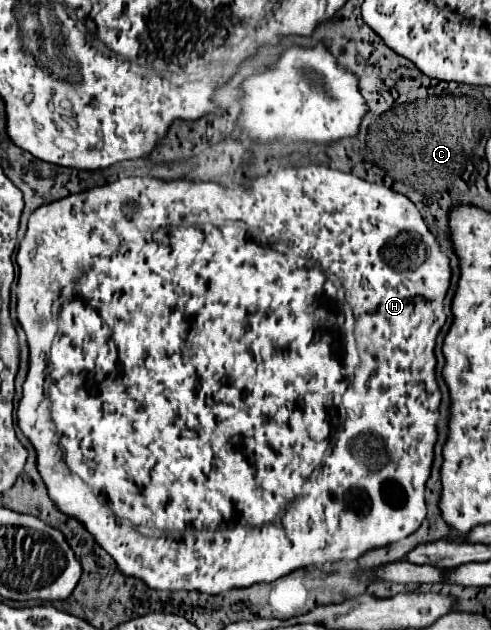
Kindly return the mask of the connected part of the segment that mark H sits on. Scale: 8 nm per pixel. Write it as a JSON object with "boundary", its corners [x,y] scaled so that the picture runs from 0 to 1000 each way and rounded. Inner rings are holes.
{"boundary":[[[629,262],[629,265],[601,265],[601,268],[564,268],[564,271],[556,271],[556,275],[544,275],[544,278],[540,278],[540,281],[523,281],[523,284],[519,284],[519,287],[511,287],[511,290],[495,290],[495,294],[483,294],[483,297],[475,297],[475,300],[462,300],[462,297],[450,297],[450,294],[442,294],[442,290],[430,290],[430,287],[422,287],[422,290],[401,290],[401,287],[389,287],[389,290],[385,290],[385,287],[369,287],[369,284],[365,284],[365,287],[344,287],[344,290],[340,290],[340,287],[324,287],[324,284],[295,284],[295,281],[263,281],[263,284],[246,284],[246,287],[234,287],[234,290],[226,290],[226,294],[210,294],[210,297],[189,297],[189,300],[181,300],[181,303],[169,303],[169,306],[153,306],[153,310],[141,310],[141,313],[132,313],[132,316],[120,316],[120,319],[112,319],[112,322],[96,322],[96,325],[88,325],[88,329],[79,329],[79,332],[71,332],[71,335],[67,335],[67,338],[63,338],[63,344],[59,344],[59,357],[55,357],[55,370],[51,370],[51,379],[47,379],[47,383],[43,383],[43,389],[39,389],[39,398],[35,398],[35,421],[39,421],[39,446],[35,446],[35,506],[39,506],[39,513],[43,513],[43,516],[47,516],[47,522],[51,522],[51,529],[55,529],[55,541],[59,541],[59,560],[63,560],[63,573],[59,573],[59,592],[55,592],[55,597],[53,597],[53,603],[51,603],[51,606],[49,606],[49,610],[47,610],[47,627],[45,627],[45,630],[43,630],[43,640],[39,640],[39,643],[37,643],[37,648],[35,648],[35,673],[37,673],[37,676],[39,676],[39,679],[41,679],[41,681],[43,681],[43,684],[45,684],[45,686],[47,686],[47,687],[51,687],[51,690],[55,690],[55,694],[59,694],[59,697],[63,697],[63,703],[67,703],[67,710],[71,710],[71,713],[75,713],[75,725],[79,725],[79,751],[84,751],[84,760],[88,760],[88,763],[100,763],[100,773],[96,773],[96,779],[100,779],[100,789],[104,789],[104,792],[108,792],[108,795],[112,795],[112,798],[116,798],[116,805],[120,805],[120,808],[124,808],[124,811],[128,811],[128,814],[132,814],[132,817],[145,817],[145,821],[153,821],[153,824],[161,824],[161,827],[165,827],[165,830],[169,830],[169,833],[173,833],[173,837],[177,837],[177,843],[181,843],[181,846],[189,846],[189,852],[193,852],[193,856],[198,856],[198,862],[202,862],[202,865],[210,865],[210,871],[214,871],[214,875],[222,875],[222,881],[230,881],[230,887],[234,887],[234,894],[238,894],[238,900],[242,900],[242,903],[246,903],[246,906],[251,906],[251,910],[255,910],[255,913],[263,913],[263,916],[279,916],[279,919],[291,919],[291,922],[295,922],[295,925],[299,925],[299,929],[303,929],[303,932],[308,932],[308,935],[352,935],[352,938],[360,938],[360,935],[381,935],[381,938],[393,938],[393,937],[401,937],[401,938],[409,938],[409,941],[430,941],[430,944],[442,944],[442,941],[458,941],[458,938],[466,938],[466,935],[475,935],[475,933],[503,933],[503,932],[507,932],[507,930],[511,930],[511,929],[515,929],[515,925],[552,925],[552,922],[560,922],[560,919],[568,919],[568,916],[576,916],[576,913],[585,913],[585,910],[593,910],[593,906],[601,906],[601,903],[609,903],[609,900],[625,900],[625,897],[637,897],[637,894],[666,894],[666,890],[690,890],[690,887],[727,887],[727,884],[731,884],[731,881],[739,881],[739,878],[743,878],[743,875],[752,875],[752,871],[760,871],[760,868],[780,868],[780,865],[792,865],[792,862],[800,862],[800,859],[813,859],[813,856],[821,856],[821,852],[829,852],[829,849],[837,849],[837,846],[841,846],[841,843],[849,843],[849,840],[853,840],[853,833],[857,833],[857,830],[862,830],[862,824],[866,824],[866,817],[870,817],[870,802],[866,802],[866,767],[870,767],[870,760],[874,760],[874,754],[878,754],[878,741],[882,741],[882,725],[886,725],[886,722],[882,722],[882,713],[886,713],[886,703],[890,703],[890,694],[894,694],[894,687],[890,687],[890,671],[894,671],[894,643],[898,643],[898,617],[894,617],[894,611],[890,611],[890,602],[886,602],[886,579],[890,579],[890,570],[886,570],[886,538],[890,538],[890,532],[894,532],[894,525],[898,525],[898,519],[902,519],[902,516],[906,516],[906,510],[910,510],[910,500],[906,500],[906,490],[902,490],[902,478],[906,478],[906,471],[910,471],[910,462],[914,462],[914,452],[919,452],[919,421],[914,421],[914,408],[910,408],[910,405],[906,405],[906,402],[902,402],[902,398],[898,398],[898,389],[894,389],[894,383],[890,383],[890,376],[886,376],[886,373],[882,373],[882,370],[878,370],[878,367],[874,367],[874,363],[870,363],[870,360],[866,360],[866,354],[862,354],[862,344],[857,344],[857,338],[853,338],[853,335],[849,335],[849,329],[845,329],[845,325],[841,325],[841,322],[837,322],[837,319],[833,319],[833,316],[829,316],[829,313],[825,313],[825,310],[813,310],[813,306],[800,306],[800,303],[792,303],[792,300],[784,300],[784,297],[776,297],[776,294],[768,294],[768,290],[747,290],[747,287],[739,287],[739,284],[731,284],[731,281],[723,281],[723,278],[715,278],[715,275],[695,275],[695,271],[682,271],[682,268],[670,268],[670,265],[662,265],[662,262]],[[662,430],[674,430],[674,433],[678,433],[678,435],[670,435],[670,433],[668,433],[668,435],[664,435],[664,438],[666,438],[666,443],[670,443],[670,444],[674,444],[674,446],[676,446],[676,448],[678,448],[678,449],[680,449],[680,451],[684,451],[684,454],[686,454],[686,463],[688,463],[688,467],[686,467],[686,475],[688,475],[688,476],[699,476],[699,486],[697,486],[697,495],[699,495],[699,498],[701,498],[701,502],[703,502],[703,511],[701,511],[701,516],[699,516],[699,500],[695,500],[695,494],[646,494],[646,484],[650,484],[650,481],[646,481],[646,478],[650,478],[650,471],[654,471],[654,468],[658,468],[658,465],[662,465],[662,446],[666,446],[666,443],[662,443]],[[108,487],[112,487],[112,494],[116,494],[116,513],[120,513],[120,525],[116,525],[116,513],[112,513],[112,510],[108,510]],[[695,535],[699,535],[699,538],[701,538],[701,568],[699,568],[699,571],[713,571],[713,573],[717,573],[717,576],[719,576],[719,575],[721,575],[721,571],[719,571],[719,567],[725,567],[725,565],[727,565],[727,563],[729,563],[729,559],[731,559],[731,570],[735,570],[735,573],[731,573],[731,583],[727,583],[727,589],[723,589],[723,602],[719,602],[719,608],[715,608],[715,617],[711,617],[711,621],[715,621],[715,624],[711,624],[711,659],[707,659],[707,652],[703,652],[703,649],[695,649],[695,627],[699,627],[699,624],[703,624],[703,617],[707,617],[707,611],[703,611],[703,608],[707,608],[707,605],[703,605],[703,586],[699,586],[699,579],[695,579],[695,554],[699,554],[699,538],[695,538]],[[96,563],[100,563],[100,573],[104,573],[104,592],[100,592],[100,598],[104,598],[104,602],[100,602],[100,630],[104,630],[104,637],[100,637],[100,633],[96,633],[96,621],[92,621],[92,598],[96,598]]]}

